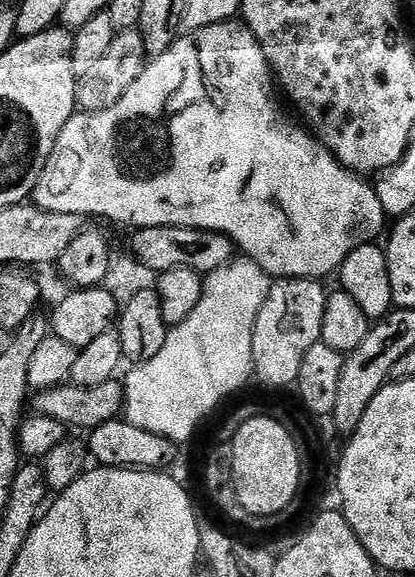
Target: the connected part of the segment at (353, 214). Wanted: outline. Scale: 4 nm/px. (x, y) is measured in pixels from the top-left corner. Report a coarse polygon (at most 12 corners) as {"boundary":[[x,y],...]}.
{"boundary":[[242,21],[61,128],[34,205],[326,279],[385,215]]}

